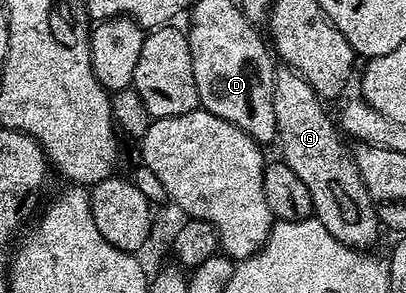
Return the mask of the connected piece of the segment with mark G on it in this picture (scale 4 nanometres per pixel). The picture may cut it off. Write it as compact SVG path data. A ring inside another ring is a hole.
M279 66L274 73L272 105L278 126L277 138L280 143L282 139L281 162L290 166L292 173L308 185L314 202L313 218L318 219L336 241L359 249L373 248L370 246L377 241L380 228L374 202L354 163L351 148L342 144L343 136L335 120L326 116L323 100L314 92L313 85L293 67Z

